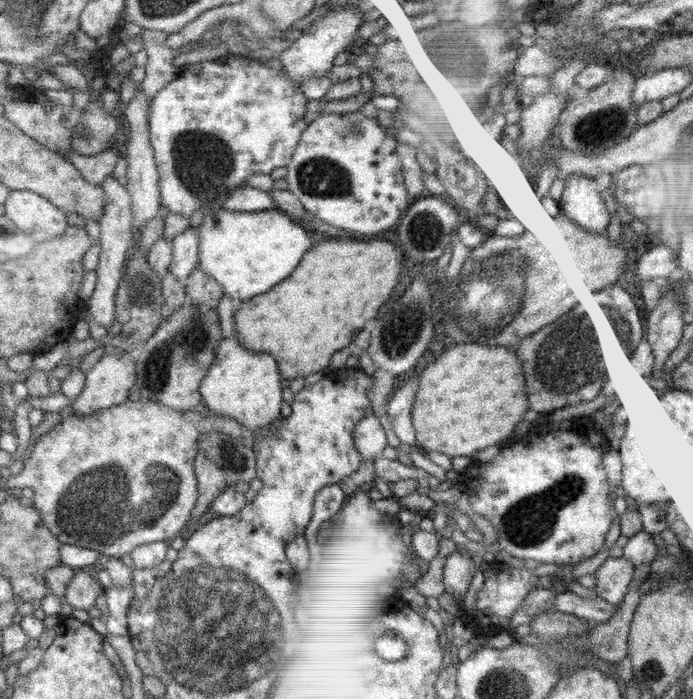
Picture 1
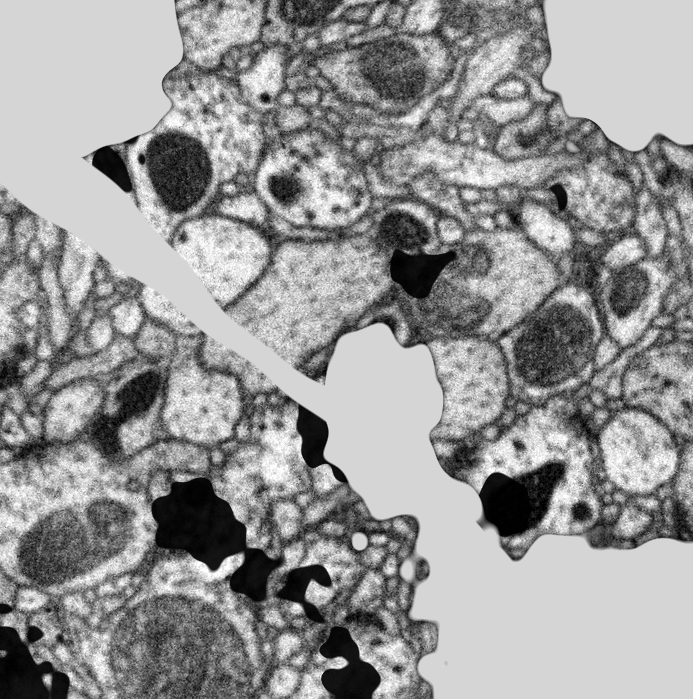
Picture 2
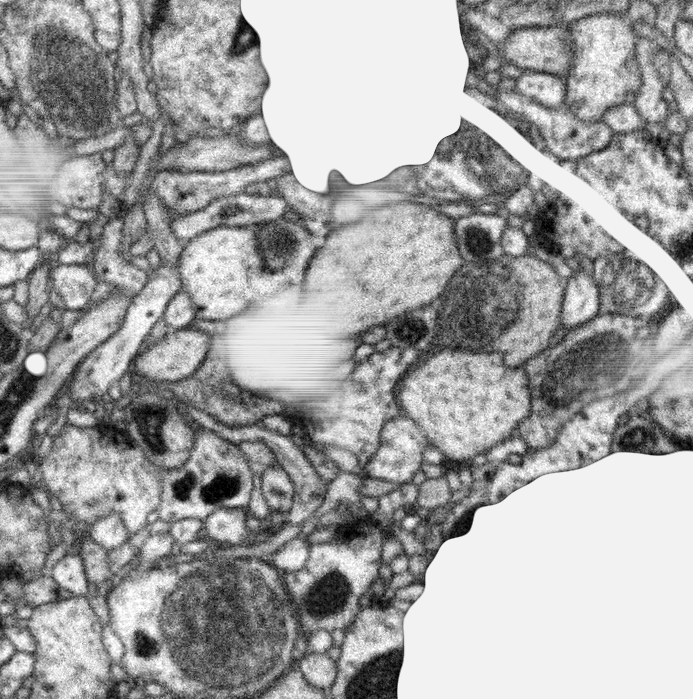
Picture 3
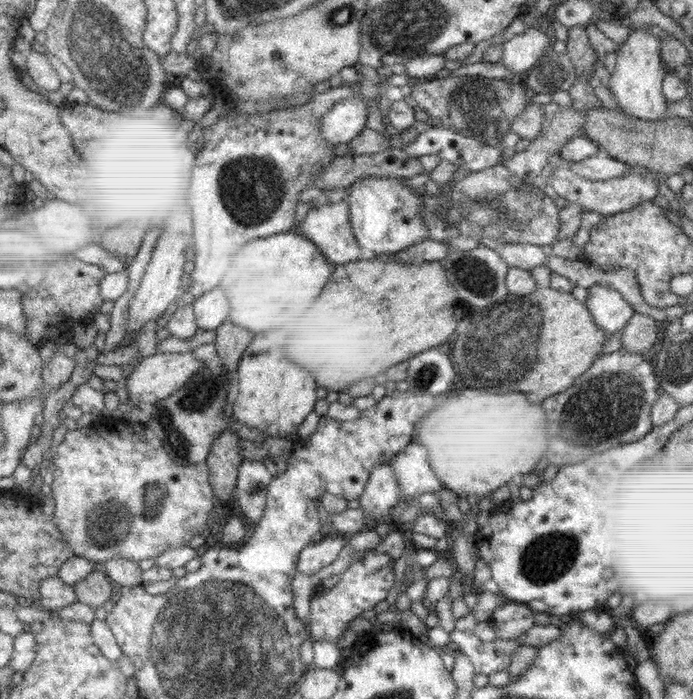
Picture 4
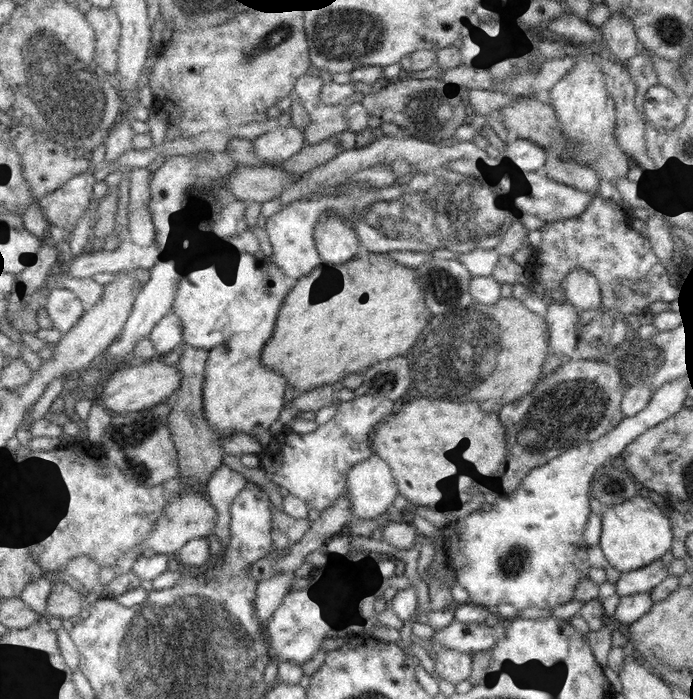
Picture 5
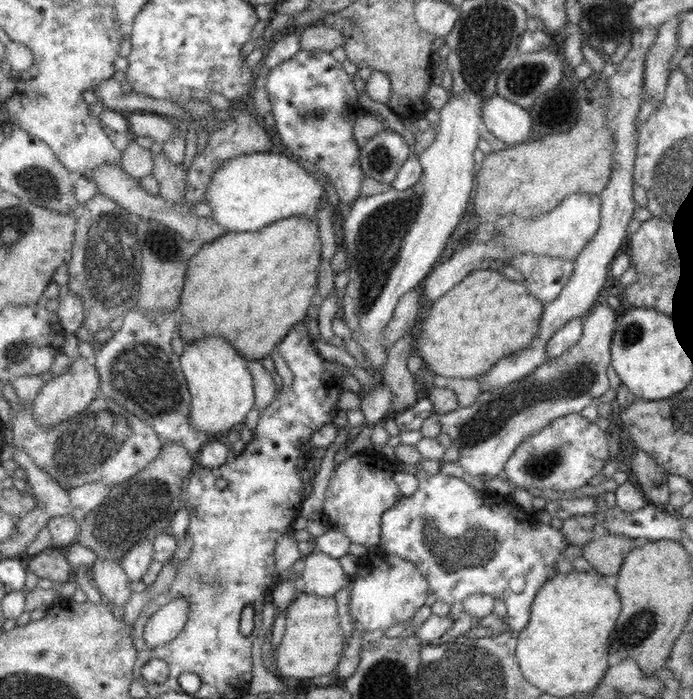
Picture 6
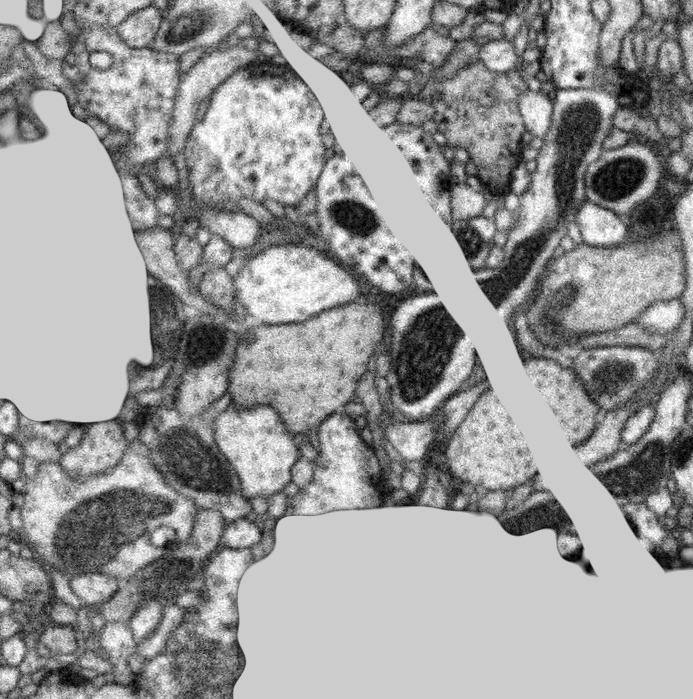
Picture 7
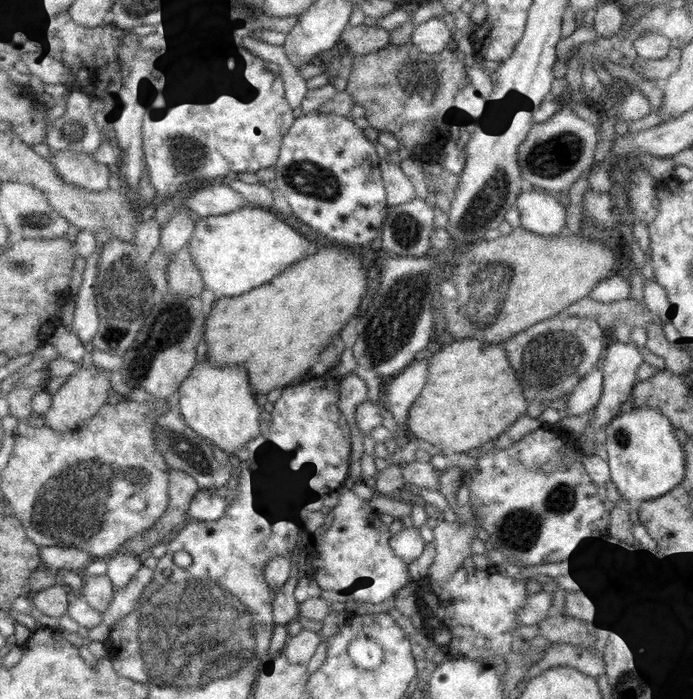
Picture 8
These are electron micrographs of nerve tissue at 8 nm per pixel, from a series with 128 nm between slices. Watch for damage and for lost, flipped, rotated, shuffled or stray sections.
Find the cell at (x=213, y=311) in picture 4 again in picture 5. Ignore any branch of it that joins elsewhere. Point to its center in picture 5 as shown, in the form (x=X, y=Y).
(x=168, y=334)

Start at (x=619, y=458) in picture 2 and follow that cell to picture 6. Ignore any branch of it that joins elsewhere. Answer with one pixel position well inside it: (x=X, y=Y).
(x=655, y=359)

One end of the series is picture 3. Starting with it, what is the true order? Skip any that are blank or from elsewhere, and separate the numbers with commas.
3, 5, 4, 2, 1, 8, 7, 6

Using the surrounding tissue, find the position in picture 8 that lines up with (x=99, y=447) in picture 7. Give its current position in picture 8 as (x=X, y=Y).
(x=75, y=412)

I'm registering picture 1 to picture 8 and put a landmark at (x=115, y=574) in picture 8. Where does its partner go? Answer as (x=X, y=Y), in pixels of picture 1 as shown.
(x=138, y=569)

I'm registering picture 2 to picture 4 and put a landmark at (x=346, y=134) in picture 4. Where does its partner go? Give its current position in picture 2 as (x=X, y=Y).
(x=260, y=115)

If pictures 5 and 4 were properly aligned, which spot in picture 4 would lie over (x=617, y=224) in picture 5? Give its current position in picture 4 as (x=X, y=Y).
(x=662, y=224)

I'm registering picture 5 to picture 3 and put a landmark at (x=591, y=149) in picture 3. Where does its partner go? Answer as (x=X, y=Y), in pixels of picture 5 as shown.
(x=562, y=218)

